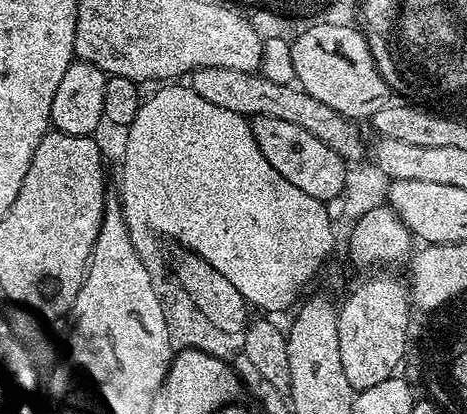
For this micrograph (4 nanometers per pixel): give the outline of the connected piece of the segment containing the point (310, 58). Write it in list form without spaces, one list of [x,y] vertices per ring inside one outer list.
[[[324,26],[311,30],[298,44],[290,42],[294,80],[313,99],[333,107],[343,117],[370,119],[392,100],[393,92],[382,77],[380,63],[371,54],[372,42],[358,28],[333,29]]]

